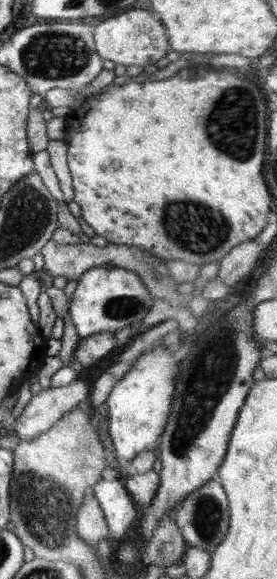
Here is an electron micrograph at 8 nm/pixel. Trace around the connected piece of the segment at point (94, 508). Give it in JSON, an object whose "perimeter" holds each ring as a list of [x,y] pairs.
{"perimeter":[[[90,489],[85,493],[81,508],[76,513],[76,520],[75,525],[78,530],[78,537],[86,544],[94,547],[100,540],[110,539],[103,510]]]}

